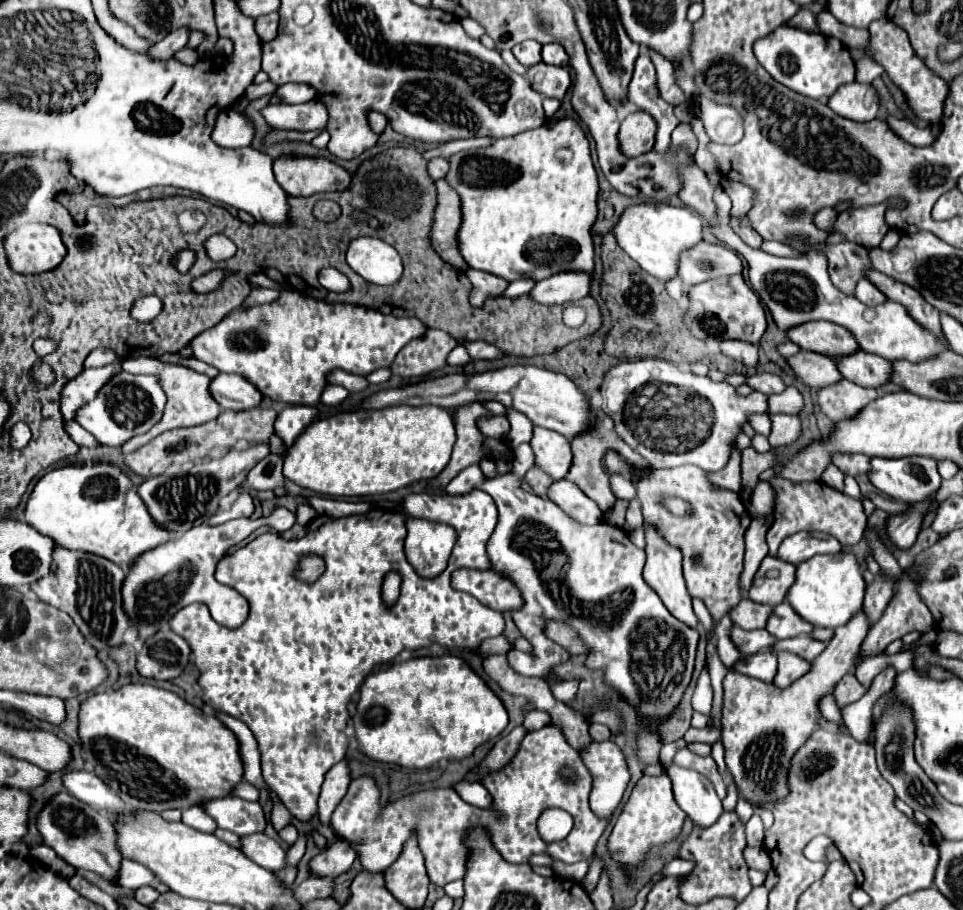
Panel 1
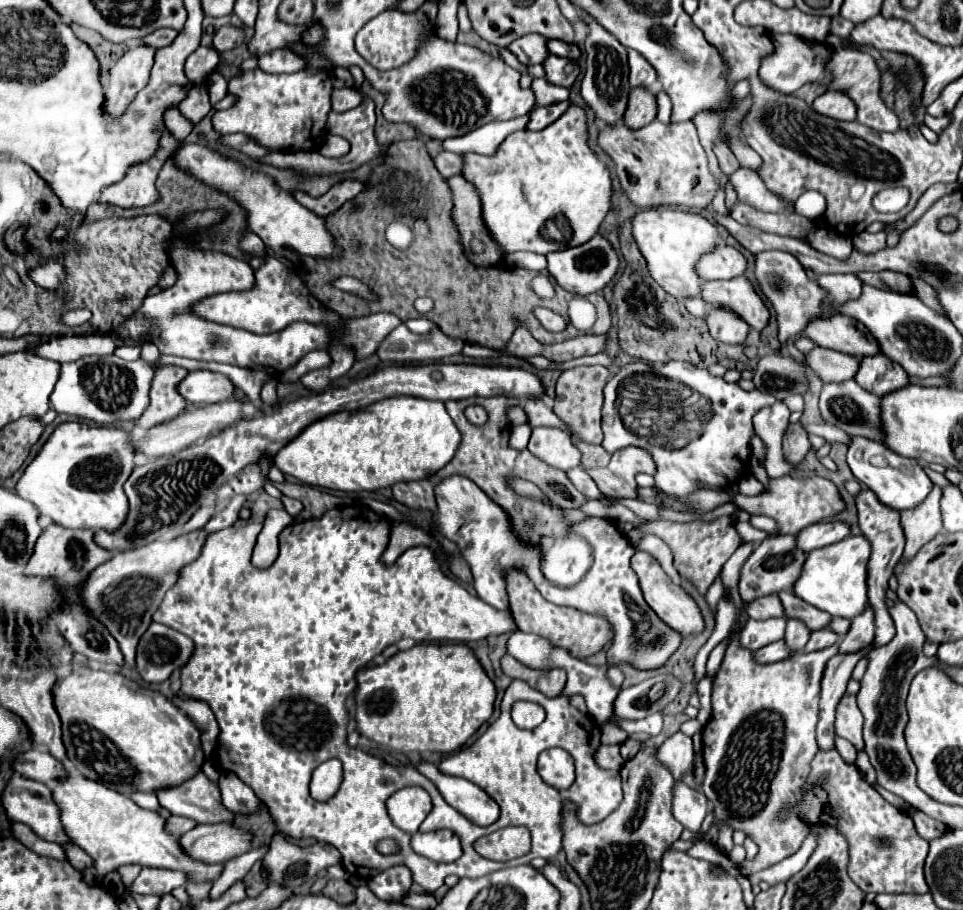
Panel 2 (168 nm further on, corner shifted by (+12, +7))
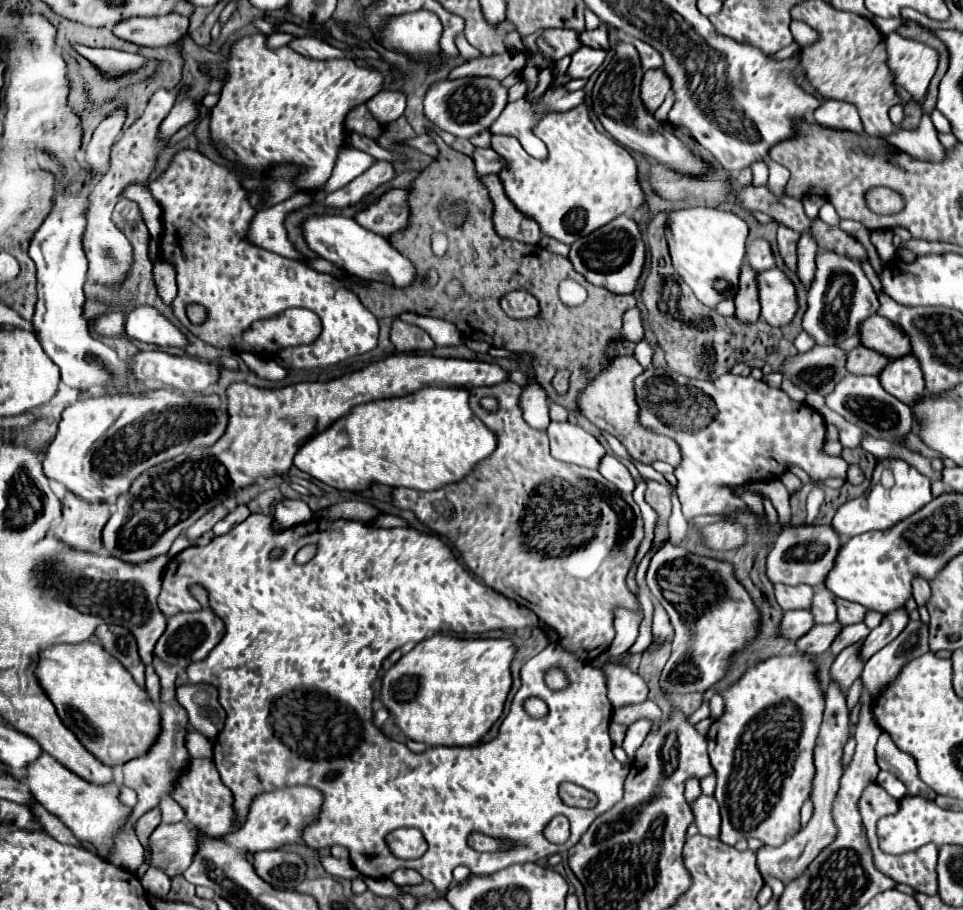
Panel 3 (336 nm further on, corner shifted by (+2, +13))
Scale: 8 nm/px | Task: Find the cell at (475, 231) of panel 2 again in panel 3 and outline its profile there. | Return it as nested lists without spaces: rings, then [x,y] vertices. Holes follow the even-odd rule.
[[[487,174],[487,176],[481,176],[481,182],[487,188],[489,198],[493,202],[495,232],[501,238],[509,238],[515,242],[537,244],[541,238],[541,230],[539,230],[537,222],[533,222],[531,218],[525,218],[519,210],[513,210],[513,204],[509,202],[509,198],[505,198],[499,176]]]

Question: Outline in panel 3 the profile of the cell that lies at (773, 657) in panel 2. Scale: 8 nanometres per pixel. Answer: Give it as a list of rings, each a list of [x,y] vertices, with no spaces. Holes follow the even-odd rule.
[[[839,622],[829,624],[829,626],[813,626],[807,634],[803,634],[803,638],[799,638],[795,642],[795,648],[799,652],[803,652],[803,654],[819,656],[819,654],[823,654],[831,646],[837,630],[841,630]]]

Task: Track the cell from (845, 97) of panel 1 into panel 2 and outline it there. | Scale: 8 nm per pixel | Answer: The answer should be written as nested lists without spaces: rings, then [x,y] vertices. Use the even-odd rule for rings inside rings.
[[[825,92],[823,96],[815,98],[811,108],[815,108],[815,112],[819,112],[821,116],[831,116],[843,122],[851,122],[857,116],[855,104],[851,104],[851,100],[843,92]]]

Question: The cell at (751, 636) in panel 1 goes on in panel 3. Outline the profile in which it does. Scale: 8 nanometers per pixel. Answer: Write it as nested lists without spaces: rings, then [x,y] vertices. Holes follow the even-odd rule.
[[[789,610],[781,618],[779,632],[781,632],[781,638],[795,642],[805,632],[809,632],[811,626],[813,626],[813,618],[811,618],[809,610]]]

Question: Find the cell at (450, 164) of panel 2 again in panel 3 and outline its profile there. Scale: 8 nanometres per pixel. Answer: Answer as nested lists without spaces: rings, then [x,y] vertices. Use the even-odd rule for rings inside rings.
[[[477,148],[471,158],[475,162],[475,170],[479,176],[497,174],[503,168],[503,160],[491,148]]]

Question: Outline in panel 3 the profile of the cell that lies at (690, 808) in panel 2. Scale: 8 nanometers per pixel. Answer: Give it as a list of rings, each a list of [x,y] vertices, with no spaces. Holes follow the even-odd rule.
[[[701,794],[693,804],[691,804],[691,812],[695,816],[695,824],[699,828],[699,834],[709,836],[709,838],[717,838],[719,836],[719,806],[717,800],[713,796],[705,796]]]

